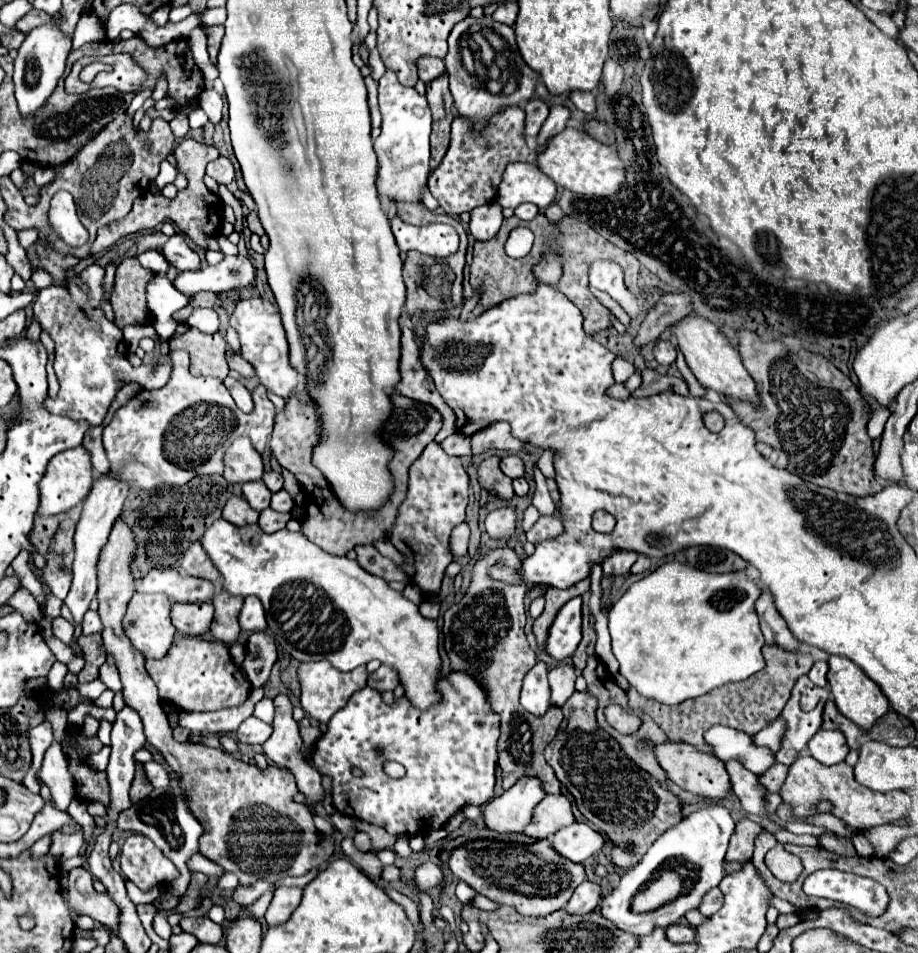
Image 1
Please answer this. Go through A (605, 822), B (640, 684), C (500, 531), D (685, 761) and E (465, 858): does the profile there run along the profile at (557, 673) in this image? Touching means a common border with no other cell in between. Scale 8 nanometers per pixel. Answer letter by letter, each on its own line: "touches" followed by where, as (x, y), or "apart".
A: touches (568, 698)
B: apart
C: apart
D: apart
E: apart

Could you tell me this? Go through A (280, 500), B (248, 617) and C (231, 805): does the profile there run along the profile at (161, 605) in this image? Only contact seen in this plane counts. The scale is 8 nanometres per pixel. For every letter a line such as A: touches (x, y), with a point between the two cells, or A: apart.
A: apart
B: apart
C: touches (125, 633)

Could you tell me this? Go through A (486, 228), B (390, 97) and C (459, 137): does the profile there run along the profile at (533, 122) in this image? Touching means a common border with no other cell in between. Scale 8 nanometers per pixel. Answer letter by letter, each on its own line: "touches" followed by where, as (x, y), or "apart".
A: apart
B: apart
C: touches (524, 121)

